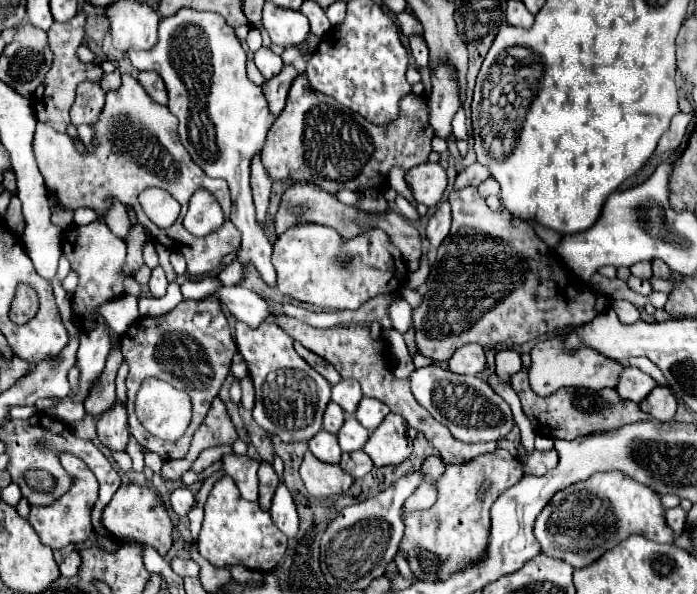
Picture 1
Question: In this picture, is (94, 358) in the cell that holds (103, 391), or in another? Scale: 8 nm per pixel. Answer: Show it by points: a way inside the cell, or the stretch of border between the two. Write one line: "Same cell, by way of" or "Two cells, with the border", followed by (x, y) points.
Two cells, with the border (83, 403), (91, 394), (92, 384), (95, 384), (96, 380), (99, 380), (99, 377), (102, 375), (109, 353), (113, 347)

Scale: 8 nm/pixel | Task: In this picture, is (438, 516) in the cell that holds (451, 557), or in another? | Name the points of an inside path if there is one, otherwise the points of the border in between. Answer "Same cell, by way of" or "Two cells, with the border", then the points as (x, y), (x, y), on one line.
Same cell, by way of (455, 553)

